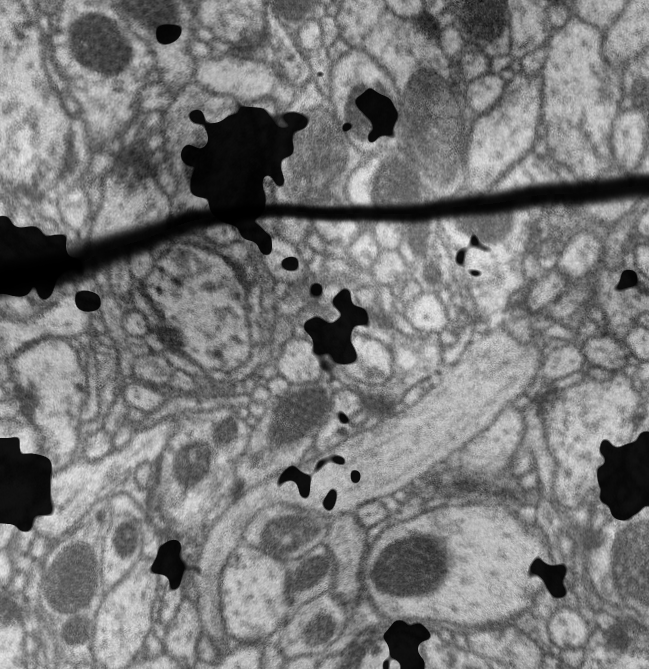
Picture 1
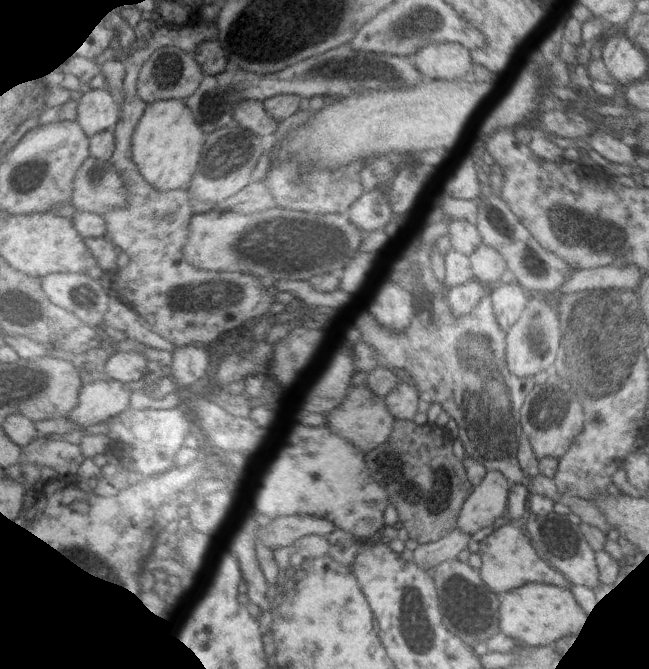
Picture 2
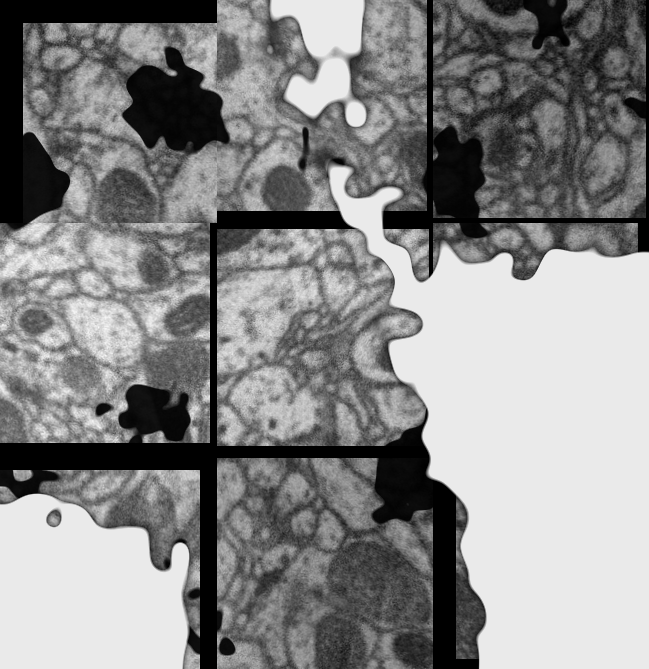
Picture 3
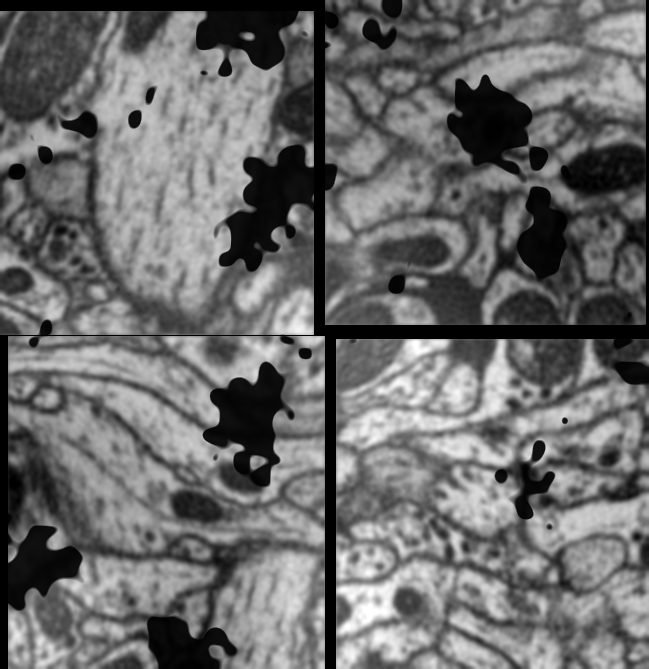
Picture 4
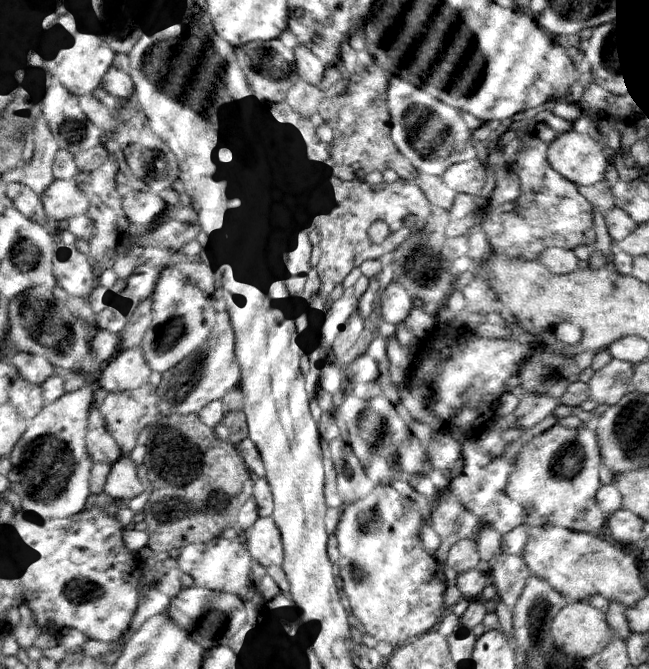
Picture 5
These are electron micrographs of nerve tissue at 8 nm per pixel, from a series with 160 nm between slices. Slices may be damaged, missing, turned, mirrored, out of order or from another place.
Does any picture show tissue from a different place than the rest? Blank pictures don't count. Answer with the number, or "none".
4

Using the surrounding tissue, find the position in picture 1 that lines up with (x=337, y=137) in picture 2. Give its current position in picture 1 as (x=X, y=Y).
(x=379, y=457)

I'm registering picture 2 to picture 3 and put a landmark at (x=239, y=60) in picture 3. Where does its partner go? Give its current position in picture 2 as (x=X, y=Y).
(x=448, y=344)

